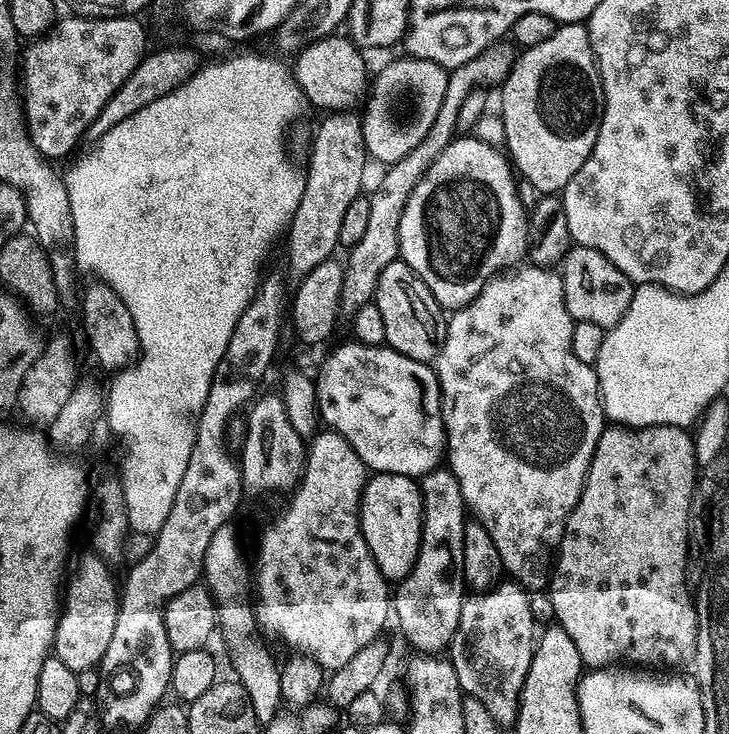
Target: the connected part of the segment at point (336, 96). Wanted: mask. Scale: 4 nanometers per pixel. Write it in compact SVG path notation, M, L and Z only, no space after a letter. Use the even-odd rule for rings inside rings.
M340 35L313 40L295 53L294 75L303 99L323 110L348 110L356 103L359 105L365 99L370 84L370 72L368 76L368 68L364 65L365 53L347 35Z

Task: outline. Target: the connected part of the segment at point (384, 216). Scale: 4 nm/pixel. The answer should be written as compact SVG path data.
M497 42L486 46L486 50L482 50L474 58L470 58L470 62L451 69L446 82L446 98L442 98L442 110L438 110L438 118L434 120L430 134L426 134L426 138L422 138L422 142L418 146L414 146L414 150L410 150L410 154L406 154L406 158L387 165L383 169L384 173L381 174L376 189L368 196L370 218L366 221L362 242L358 242L351 248L349 256L352 257L346 260L344 286L340 299L345 313L357 312L363 304L369 303L375 297L378 278L382 278L382 270L386 270L386 266L390 266L390 262L398 259L400 255L398 226L402 222L402 210L406 210L406 202L410 198L414 186L418 186L418 182L422 182L426 170L430 170L430 166L434 166L438 154L442 154L442 150L446 150L446 146L450 146L450 142L457 139L458 110L462 110L462 102L466 98L466 94L470 94L470 90L479 86L503 85L505 78L516 64L517 55L517 49L511 43Z

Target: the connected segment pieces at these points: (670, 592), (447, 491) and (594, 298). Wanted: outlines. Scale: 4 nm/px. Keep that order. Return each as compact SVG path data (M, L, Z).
M659 424L649 428L628 429L623 426L605 427L598 438L598 446L592 455L588 467L588 476L584 479L584 489L568 516L564 527L564 536L554 556L556 573L550 576L550 593L552 592L552 612L555 623L566 634L570 634L574 646L578 646L581 661L589 669L627 662L632 666L652 666L648 664L665 664L665 669L672 670L675 664L684 664L696 655L696 606L693 597L688 596L689 585L686 583L684 570L687 566L687 520L692 514L692 497L698 483L698 465L694 454L693 433L688 428L679 428L669 424Z
M447 466L435 468L419 477L420 497L424 511L424 525L418 558L407 578L399 581L394 588L394 620L400 623L400 632L424 654L440 654L451 645L454 630L458 630L458 614L462 614L462 606L466 595L464 571L462 570L462 530L466 519L466 505L462 498L462 490L458 486L458 478L454 478L452 469Z
M581 244L569 247L562 259L562 286L566 298L566 310L572 315L573 321L595 322L605 330L613 328L626 314L626 306L630 306L633 283L606 254Z

